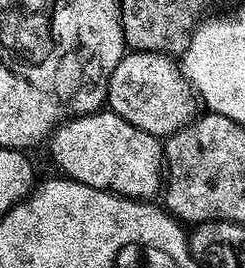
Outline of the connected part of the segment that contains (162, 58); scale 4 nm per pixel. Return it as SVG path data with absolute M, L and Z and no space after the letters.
M127 51L110 75L106 104L109 111L124 118L124 122L132 122L132 126L159 138L185 128L195 119L197 108L200 108L179 61L173 55L161 52Z

